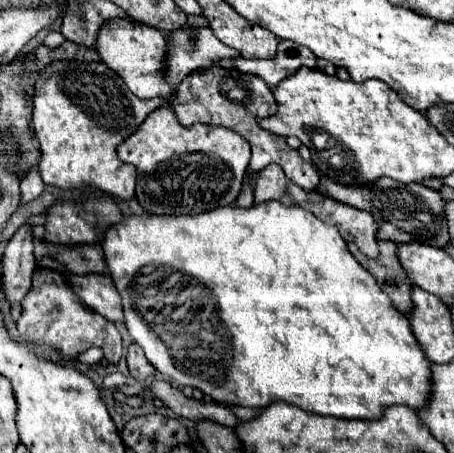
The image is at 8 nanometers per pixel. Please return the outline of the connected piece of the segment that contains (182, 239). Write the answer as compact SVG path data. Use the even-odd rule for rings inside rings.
M268 201L252 205L248 209L236 205L218 207L216 211L206 211L200 215L126 215L122 217L122 221L102 231L100 247L104 251L108 275L112 277L116 291L122 297L124 323L132 341L144 349L146 359L154 365L154 369L174 379L172 383L176 385L198 387L216 403L232 403L262 409L268 403L284 401L308 413L332 415L342 419L378 419L382 415L382 409L390 405L408 405L412 409L424 407L430 389L430 361L412 337L406 315L394 309L392 301L382 293L376 279L350 255L336 227L326 225L302 207L284 207L282 203ZM220 325L226 327L228 339L218 339L218 343L224 345L218 345L218 353L210 353L212 343L200 337L202 333L212 333L214 327Z

